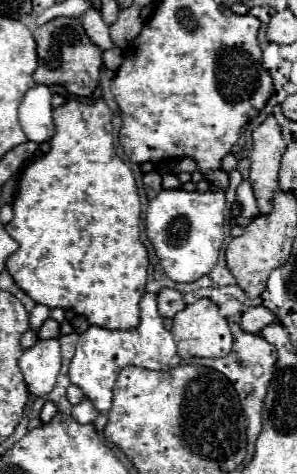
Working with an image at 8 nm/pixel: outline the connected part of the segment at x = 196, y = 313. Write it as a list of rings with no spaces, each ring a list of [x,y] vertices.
[[[201,298],[193,304],[187,304],[185,310],[175,314],[171,334],[175,338],[177,352],[181,358],[191,358],[191,356],[221,358],[231,352],[231,344],[233,344],[233,336],[227,320],[219,314],[219,308],[209,298]]]

